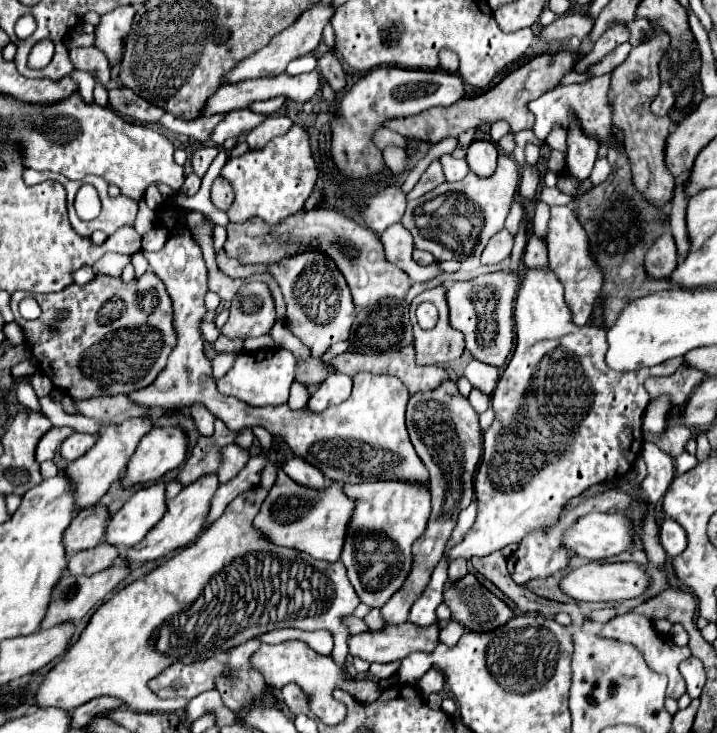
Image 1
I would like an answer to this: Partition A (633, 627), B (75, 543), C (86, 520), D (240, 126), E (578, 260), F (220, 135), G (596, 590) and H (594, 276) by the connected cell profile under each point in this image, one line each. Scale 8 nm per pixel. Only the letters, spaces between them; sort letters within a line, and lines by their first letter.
A
B C
D F
E H
G

